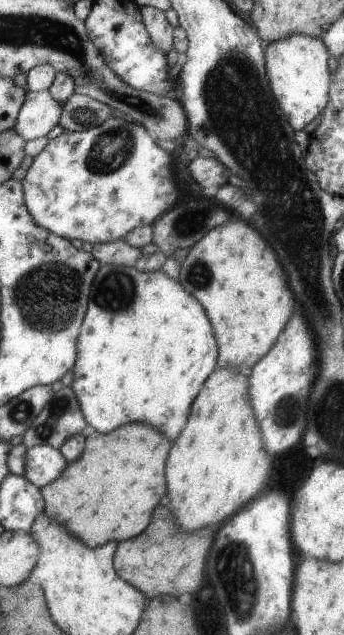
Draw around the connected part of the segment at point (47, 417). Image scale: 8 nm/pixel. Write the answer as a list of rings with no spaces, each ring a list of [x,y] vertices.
[[[64,386],[53,394],[51,401],[27,427],[21,444],[27,448],[44,444],[60,449],[67,438],[88,431],[89,425],[75,392]]]

